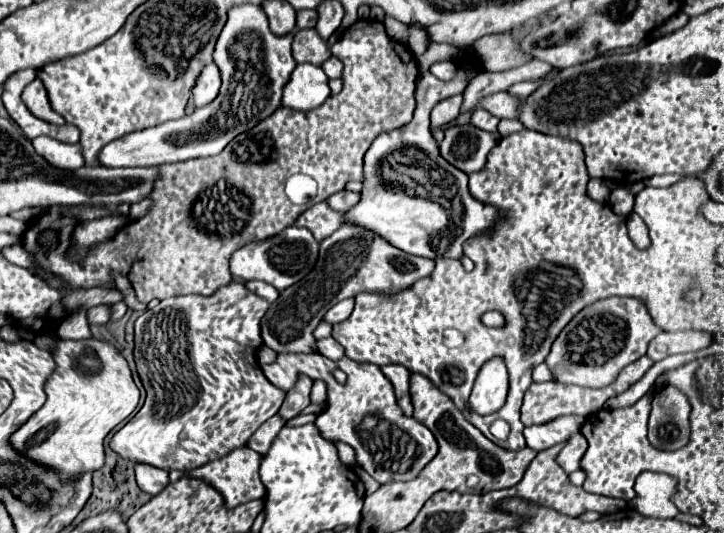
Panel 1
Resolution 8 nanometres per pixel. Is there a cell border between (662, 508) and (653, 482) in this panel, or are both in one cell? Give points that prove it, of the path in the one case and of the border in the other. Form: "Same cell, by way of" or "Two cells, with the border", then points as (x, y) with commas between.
Same cell, by way of (655, 508)

